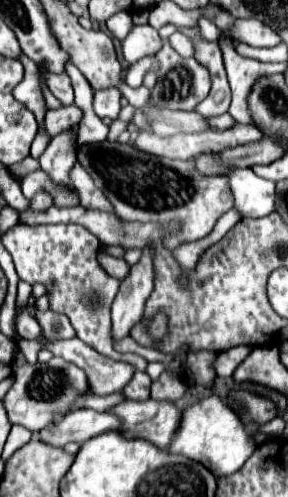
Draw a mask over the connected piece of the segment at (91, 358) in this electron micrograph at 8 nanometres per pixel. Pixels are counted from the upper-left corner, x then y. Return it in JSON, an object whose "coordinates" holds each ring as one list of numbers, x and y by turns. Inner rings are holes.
{"coordinates":[[77,337,49,343,47,349,53,355,63,357,65,361,71,361,77,367,85,369,93,395,107,395,107,393,121,391,135,373,133,365,125,361,113,361,97,353,93,347,89,347]]}

